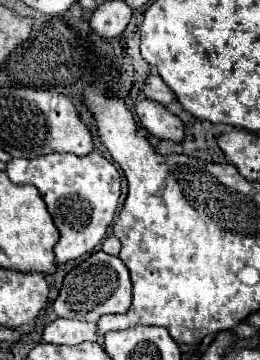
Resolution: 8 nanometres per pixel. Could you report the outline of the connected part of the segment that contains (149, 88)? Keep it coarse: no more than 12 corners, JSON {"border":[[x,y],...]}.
{"border":[[154,69],[144,83],[144,95],[168,105],[174,99],[172,89]]}

